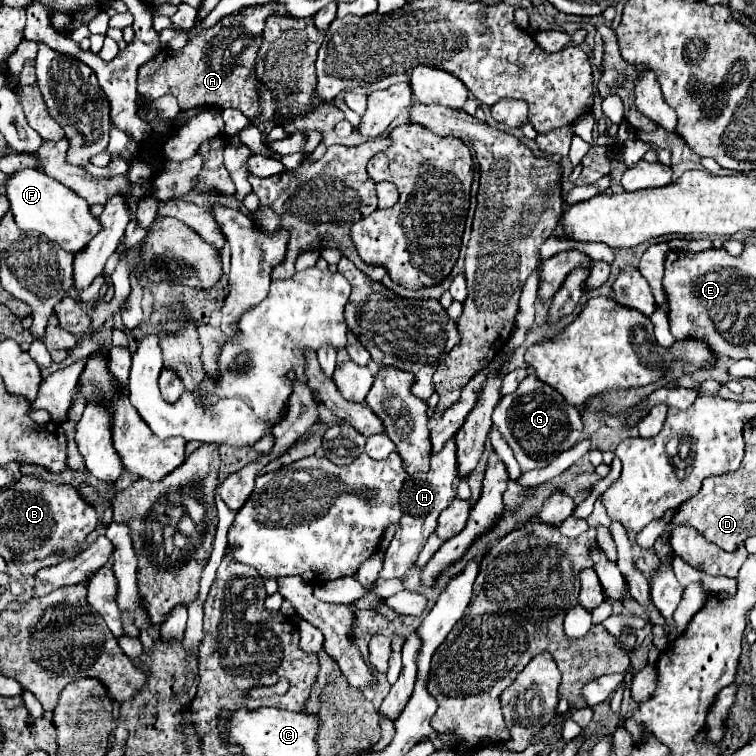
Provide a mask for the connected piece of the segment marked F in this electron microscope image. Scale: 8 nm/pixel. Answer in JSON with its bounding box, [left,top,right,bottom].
[7,170,103,256]

